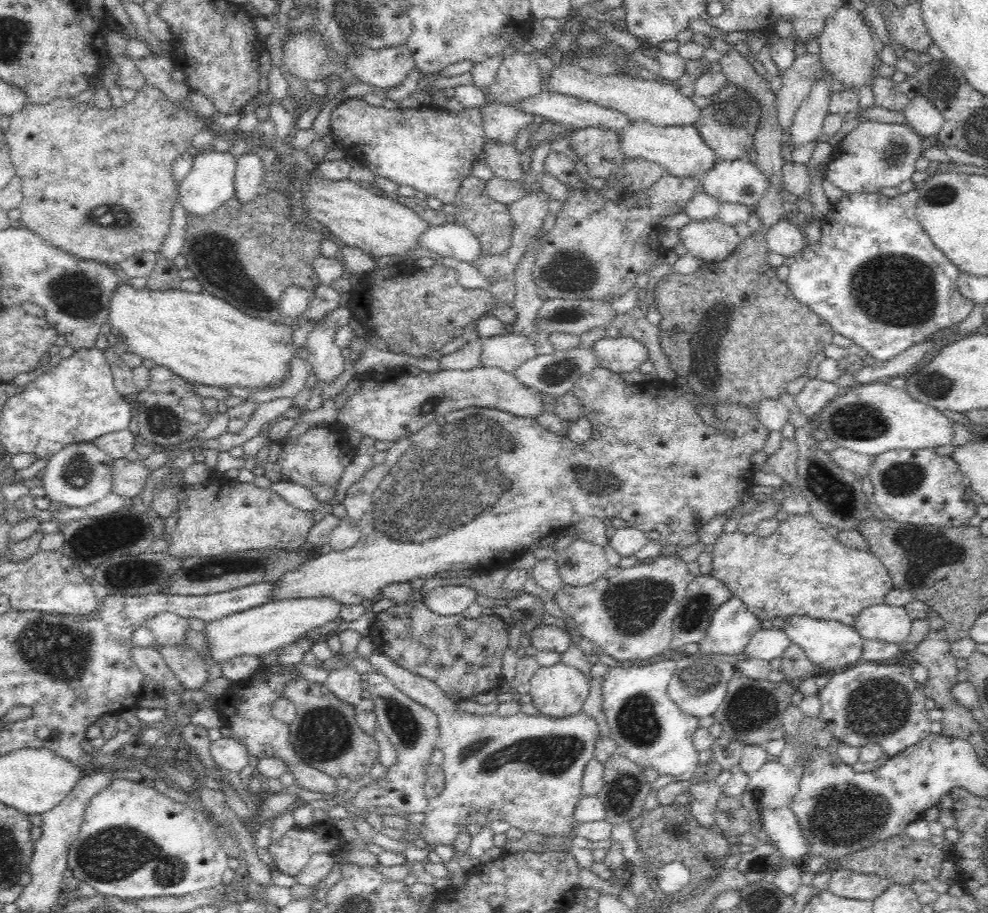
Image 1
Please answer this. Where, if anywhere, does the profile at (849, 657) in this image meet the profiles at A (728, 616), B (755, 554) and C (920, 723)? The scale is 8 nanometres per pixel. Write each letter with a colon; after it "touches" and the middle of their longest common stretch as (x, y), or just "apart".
A: apart
B: touches (819, 619)
C: touches (846, 668)

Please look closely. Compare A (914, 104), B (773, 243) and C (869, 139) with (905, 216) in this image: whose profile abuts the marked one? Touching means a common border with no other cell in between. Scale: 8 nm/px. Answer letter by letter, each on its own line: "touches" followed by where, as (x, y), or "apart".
A: apart
B: touches (801, 250)
C: touches (860, 193)

